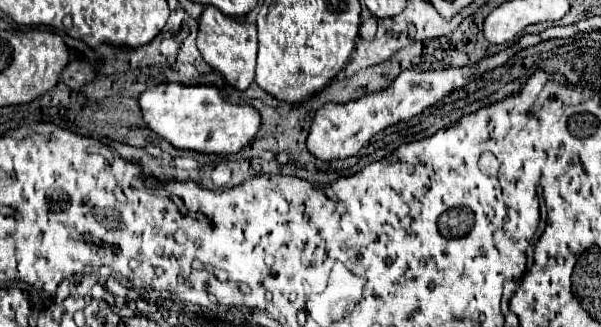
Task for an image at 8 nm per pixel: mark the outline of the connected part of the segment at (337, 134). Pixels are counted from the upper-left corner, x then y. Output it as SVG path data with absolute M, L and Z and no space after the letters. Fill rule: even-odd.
M549 27L539 35L523 35L515 45L511 45L511 47L499 51L497 55L487 57L487 59L483 59L483 61L479 61L479 63L475 63L471 67L467 65L467 67L451 67L451 69L421 71L421 73L413 71L413 69L407 69L387 89L383 89L379 93L371 93L371 95L365 95L361 99L355 99L355 101L349 101L349 103L341 103L341 105L329 103L323 109L319 109L315 119L313 119L313 125L311 125L311 131L309 131L309 137L307 137L307 149L319 161L335 161L335 159L353 157L381 129L385 129L389 125L395 125L399 121L411 119L411 117L419 115L423 109L439 103L451 91L465 87L471 81L471 73L473 75L481 75L481 73L485 73L489 69L501 67L517 51L527 49L531 45L537 45L537 43L541 43L545 39L555 39L555 27Z

